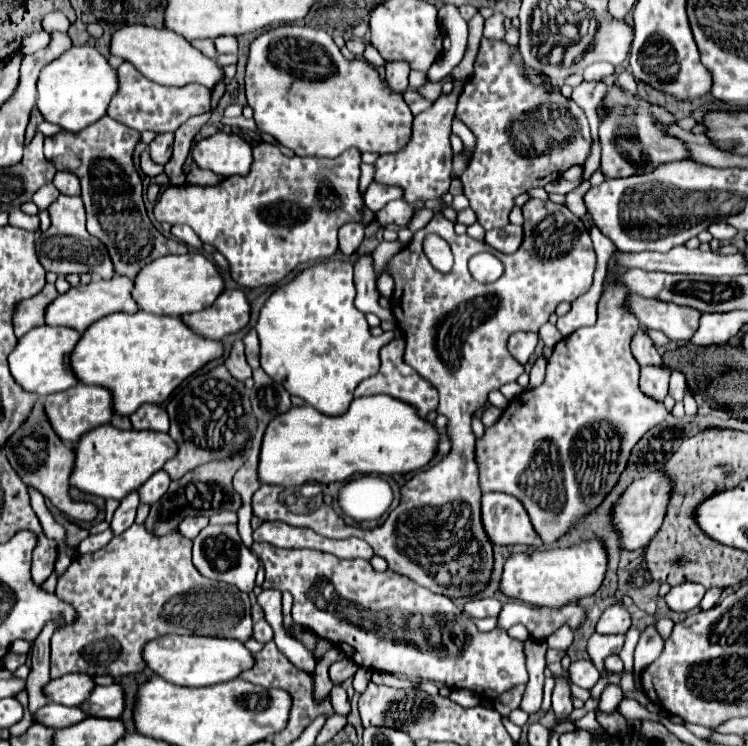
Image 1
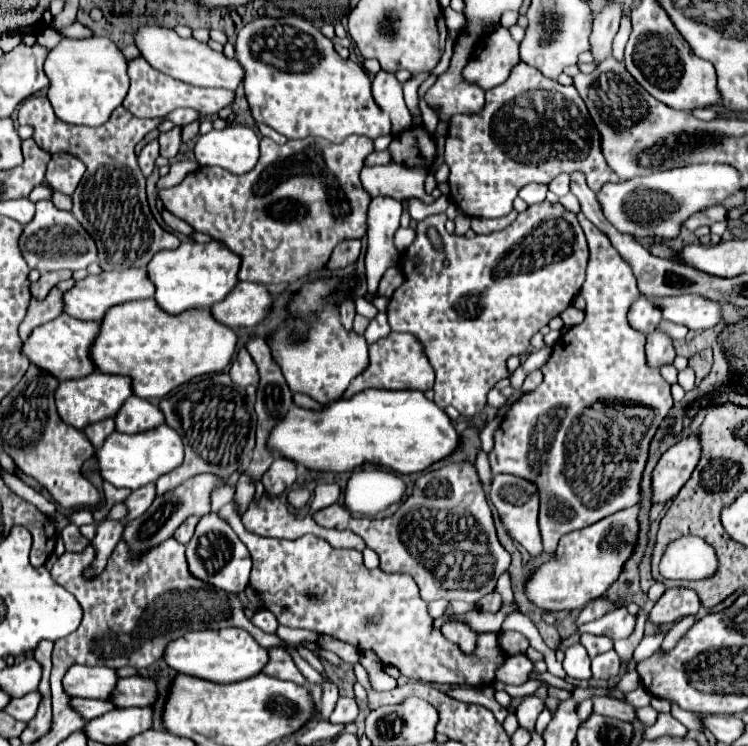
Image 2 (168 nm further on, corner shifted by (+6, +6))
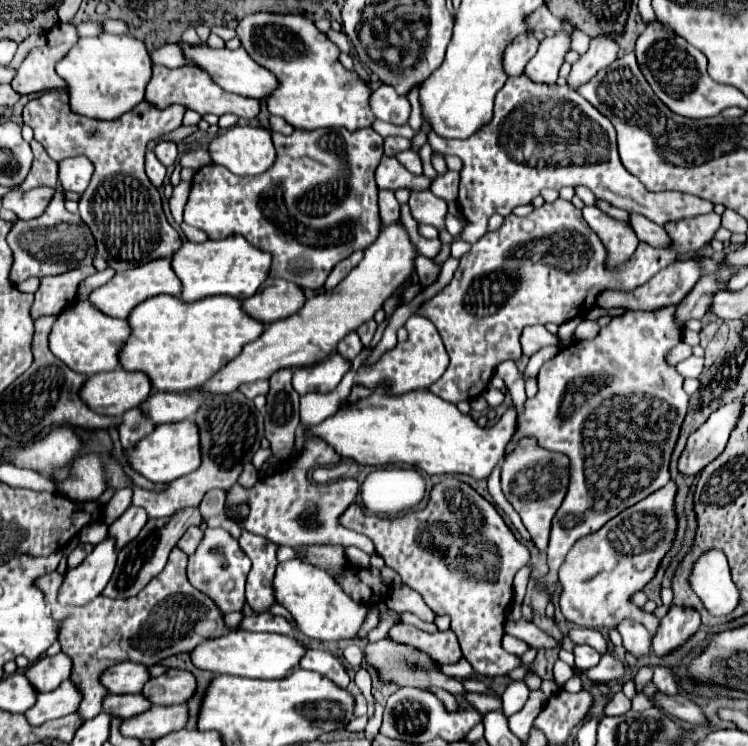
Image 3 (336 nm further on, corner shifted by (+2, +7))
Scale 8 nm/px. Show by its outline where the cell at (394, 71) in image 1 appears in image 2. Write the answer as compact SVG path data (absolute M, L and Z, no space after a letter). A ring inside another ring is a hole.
M379 72L373 80L373 98L377 100L377 106L389 114L391 118L391 134L397 138L397 134L403 134L411 128L411 114L403 100L403 90L399 80L389 72Z

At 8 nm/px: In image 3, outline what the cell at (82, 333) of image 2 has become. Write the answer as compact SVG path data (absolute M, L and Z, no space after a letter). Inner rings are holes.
M77 299L73 305L65 307L59 319L53 323L53 329L49 335L49 349L69 369L89 377L101 371L117 369L119 365L117 353L121 351L123 341L127 337L129 337L129 325L125 319L105 317L87 299Z

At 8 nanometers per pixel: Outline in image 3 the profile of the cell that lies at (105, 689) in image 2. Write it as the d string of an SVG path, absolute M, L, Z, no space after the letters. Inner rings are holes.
M123 661L117 663L109 669L105 669L99 677L101 685L109 691L109 693L141 693L141 687L145 685L145 681L149 679L147 667L139 665L139 663L131 663L131 661Z

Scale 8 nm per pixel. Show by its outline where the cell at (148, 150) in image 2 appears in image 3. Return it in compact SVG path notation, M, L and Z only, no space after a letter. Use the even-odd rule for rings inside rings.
M147 149L147 155L145 155L145 171L147 171L147 177L151 179L151 183L155 187L159 187L165 179L165 165L155 157L153 149Z

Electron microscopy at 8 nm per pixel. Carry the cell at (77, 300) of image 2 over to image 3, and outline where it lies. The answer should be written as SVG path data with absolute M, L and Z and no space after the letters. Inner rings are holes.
M157 259L157 261L149 261L145 265L139 265L135 269L129 269L125 273L115 273L111 281L107 281L105 285L97 287L91 291L89 301L95 305L95 309L99 309L101 313L115 317L115 319L127 319L127 315L131 313L131 309L135 305L139 305L141 301L167 293L167 295L179 295L181 291L181 283L177 281L177 275L173 273L169 259Z

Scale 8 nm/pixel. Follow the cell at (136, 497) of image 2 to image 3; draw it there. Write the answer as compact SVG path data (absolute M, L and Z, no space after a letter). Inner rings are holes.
M129 505L127 511L109 525L109 535L115 537L117 549L121 549L123 545L129 543L129 539L137 537L137 533L143 529L143 525L147 523L147 513L145 509L137 507L137 505Z

